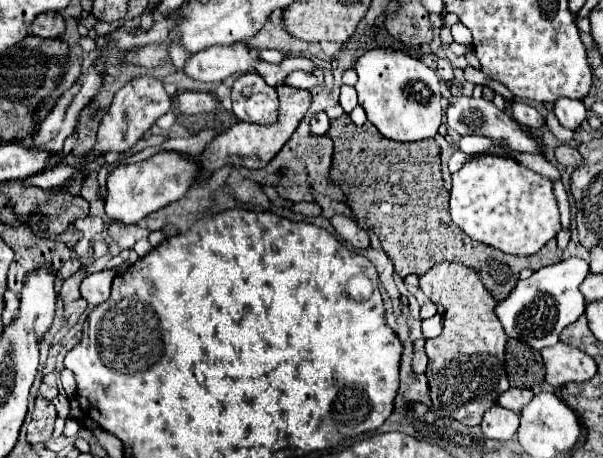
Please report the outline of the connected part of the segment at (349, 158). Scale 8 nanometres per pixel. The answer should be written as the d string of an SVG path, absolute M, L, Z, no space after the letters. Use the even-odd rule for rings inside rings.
M349 114L331 120L329 130L333 130L335 142L329 180L341 188L345 204L351 208L357 222L377 234L401 278L407 274L423 276L437 262L459 262L467 268L475 268L487 292L501 302L515 288L523 268L539 270L541 266L561 260L563 252L557 248L555 240L547 242L545 248L533 256L511 256L497 248L487 248L487 244L479 244L465 232L459 232L459 228L451 224L447 212L449 192L443 186L439 146L433 138L399 144L379 136L379 130L371 122L363 126L353 124Z

